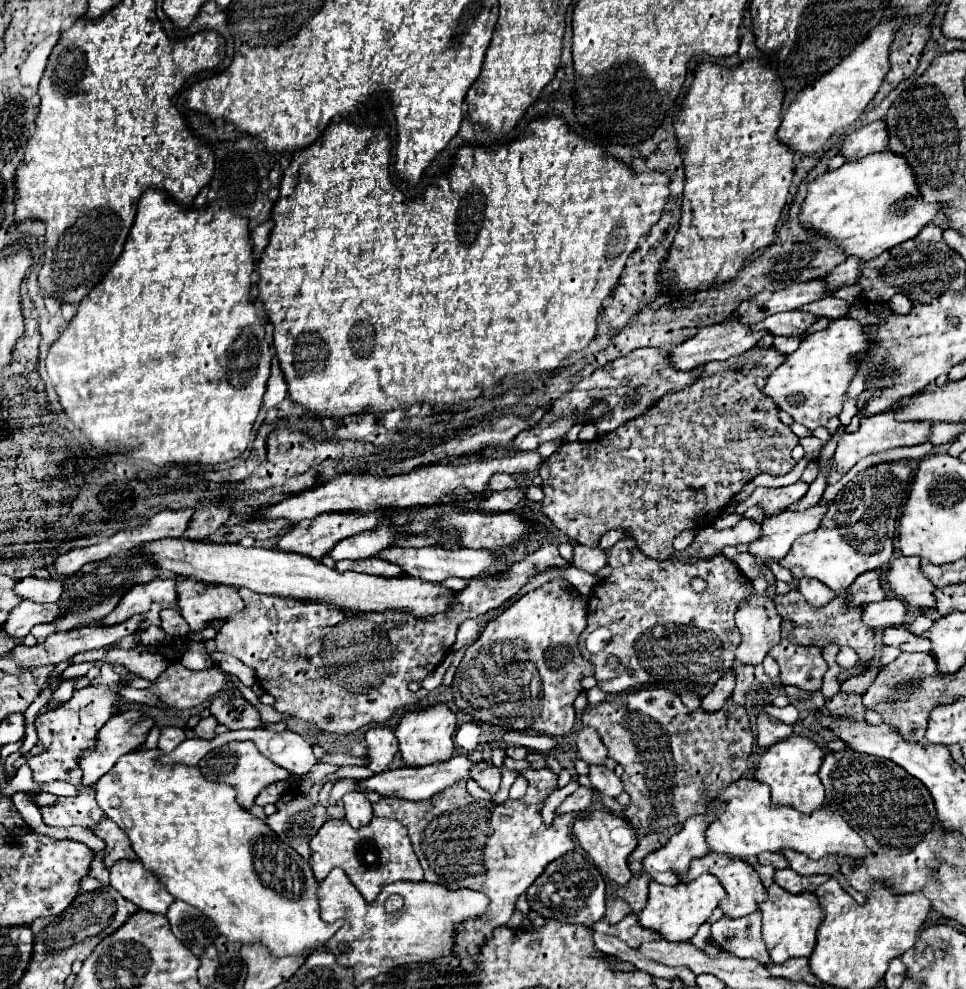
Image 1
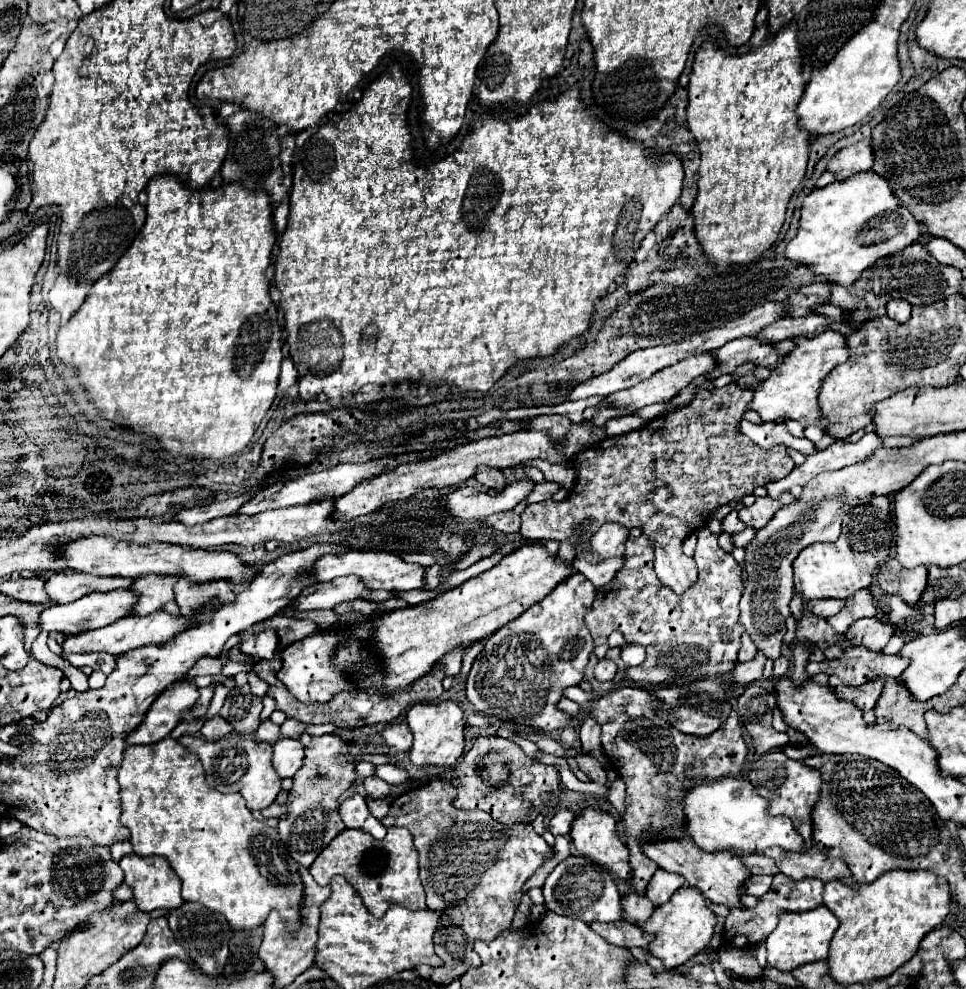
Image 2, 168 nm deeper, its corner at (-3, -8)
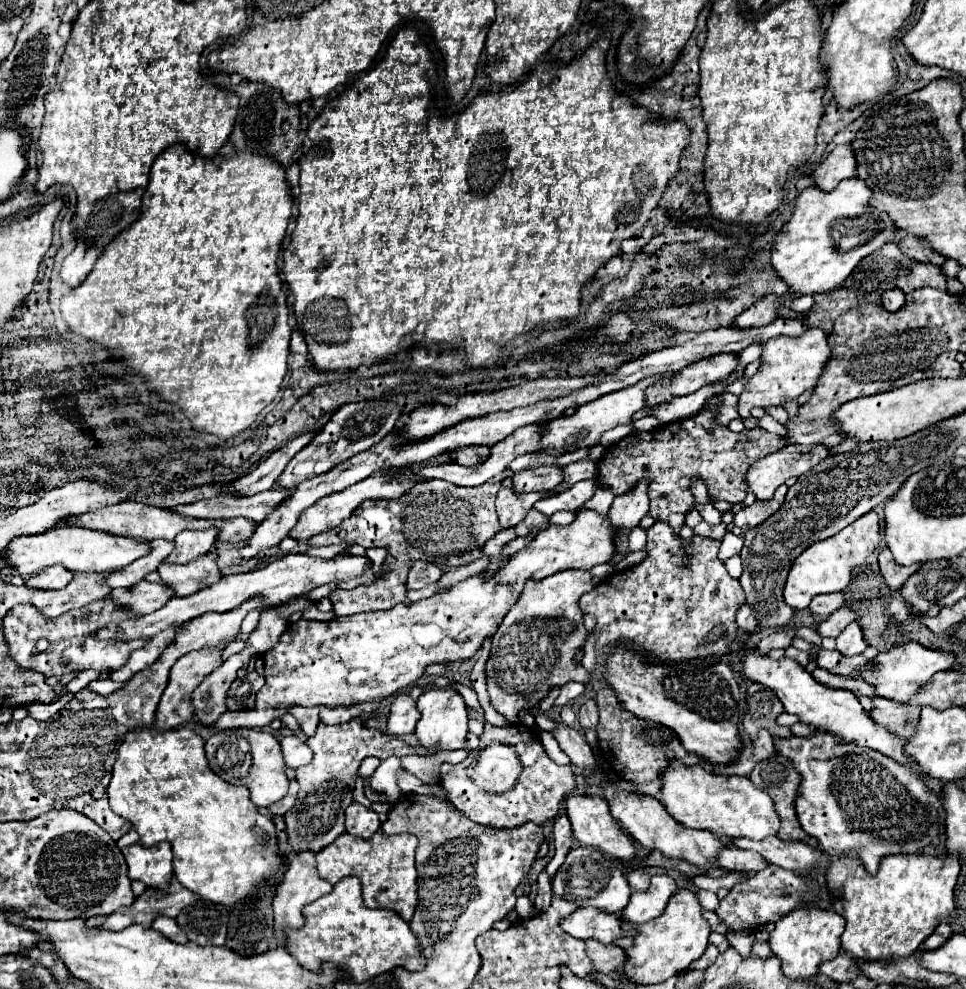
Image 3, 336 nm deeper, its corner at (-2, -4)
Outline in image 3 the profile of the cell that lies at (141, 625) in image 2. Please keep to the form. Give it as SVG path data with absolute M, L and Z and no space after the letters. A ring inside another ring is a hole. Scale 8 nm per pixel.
M300 553L284 555L284 557L272 561L270 565L266 565L266 567L262 567L258 571L222 577L218 583L214 583L210 587L204 587L202 591L198 591L198 593L194 593L190 597L174 597L162 609L158 609L154 613L148 613L148 615L142 615L142 617L136 617L136 619L130 619L130 621L122 623L116 631L112 627L104 627L96 637L100 637L100 639L122 639L122 641L152 637L152 635L164 631L166 627L192 621L194 617L200 617L200 615L210 613L210 611L216 611L216 613L232 611L232 609L240 607L244 601L254 599L254 597L262 597L266 605L276 607L280 603L286 603L292 597L308 593L314 587L354 579L354 577L364 573L366 565L368 565L366 557L354 557L354 555L338 555L336 559L328 559L328 561L308 557L308 555L300 555Z

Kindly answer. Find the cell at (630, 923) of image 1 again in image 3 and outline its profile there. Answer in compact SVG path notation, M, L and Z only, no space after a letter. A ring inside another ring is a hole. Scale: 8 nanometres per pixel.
M578 907L568 917L560 919L560 927L576 939L598 939L602 943L614 943L618 937L634 935L634 931L624 931L618 915L598 911L596 907Z

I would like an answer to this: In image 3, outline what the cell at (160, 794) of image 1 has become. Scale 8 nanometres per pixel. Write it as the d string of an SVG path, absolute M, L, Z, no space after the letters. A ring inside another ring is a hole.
M140 727L126 733L118 759L114 763L108 787L110 807L130 821L140 835L142 845L168 841L174 851L174 877L192 893L220 905L234 905L246 897L254 897L258 883L270 877L282 879L288 865L278 855L276 827L272 819L260 815L250 801L246 787L236 787L212 773L204 753L204 739L188 727L162 731L158 727Z

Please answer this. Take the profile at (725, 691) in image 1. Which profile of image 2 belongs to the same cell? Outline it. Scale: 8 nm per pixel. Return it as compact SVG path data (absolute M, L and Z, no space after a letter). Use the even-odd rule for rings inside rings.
M759 653L749 663L737 663L733 669L733 681L743 687L743 685L749 685L749 683L761 679L763 665L765 665L765 655L759 655Z

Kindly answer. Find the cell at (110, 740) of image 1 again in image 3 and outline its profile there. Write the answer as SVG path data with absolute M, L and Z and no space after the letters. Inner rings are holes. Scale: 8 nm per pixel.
M216 647L216 649L200 649L200 651L190 651L186 655L182 655L182 659L178 659L178 663L174 663L172 671L170 671L170 681L168 687L160 699L158 705L158 713L156 713L156 721L154 727L158 729L174 729L180 727L184 723L188 723L194 715L194 711L190 711L190 695L192 691L202 683L202 679L206 675L210 675L216 667L222 665L222 651L224 647Z

